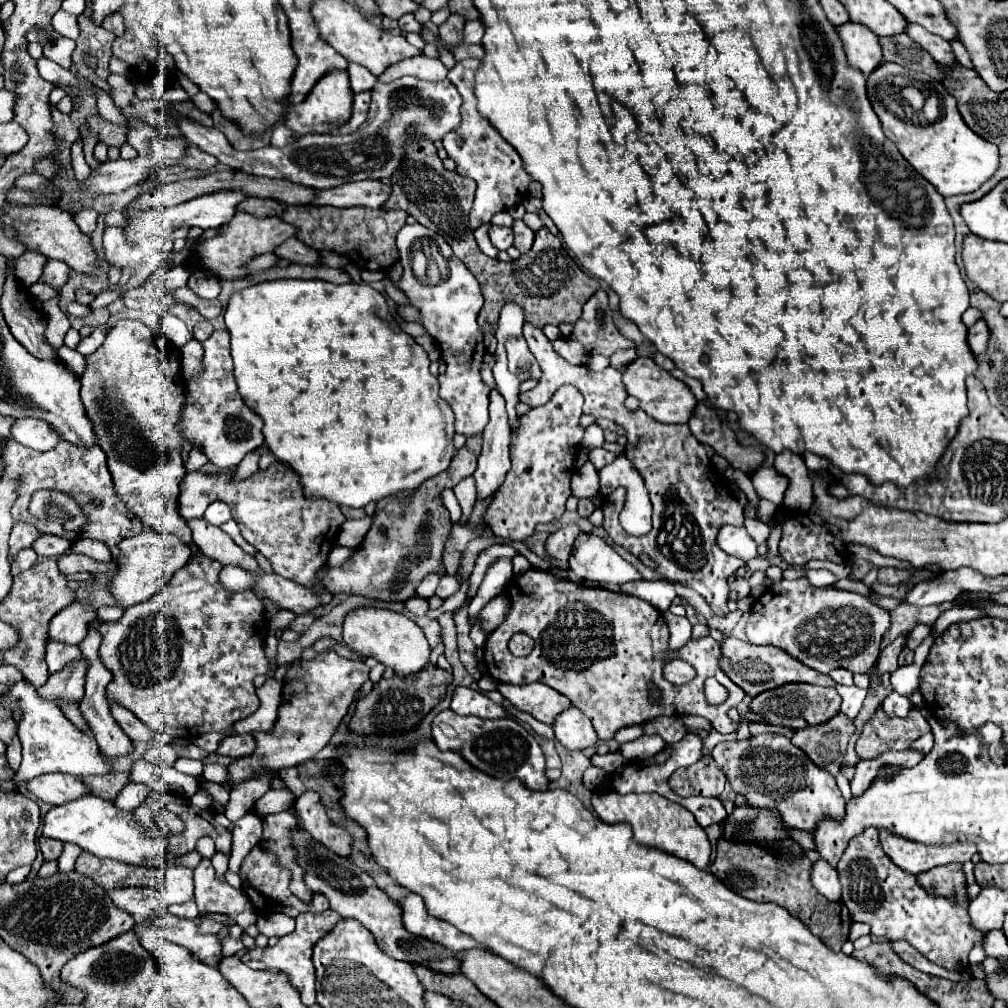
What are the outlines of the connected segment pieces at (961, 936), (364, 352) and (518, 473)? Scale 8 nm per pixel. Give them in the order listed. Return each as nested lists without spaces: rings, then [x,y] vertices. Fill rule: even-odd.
[[[867,828],[855,838],[851,838],[839,866],[839,878],[843,884],[843,904],[849,908],[853,922],[865,922],[871,926],[871,934],[885,940],[907,940],[917,952],[927,960],[947,970],[965,970],[969,968],[967,956],[973,944],[983,936],[969,918],[969,902],[979,894],[981,886],[975,880],[973,862],[963,864],[965,892],[967,900],[953,902],[927,892],[915,874],[909,874],[895,866],[889,856],[883,852],[879,842],[879,832]]]
[[[273,280],[273,282],[261,282],[255,286],[249,286],[245,290],[239,290],[231,296],[227,312],[225,312],[225,324],[231,334],[231,356],[235,364],[235,380],[239,386],[239,394],[245,400],[245,404],[257,412],[263,418],[263,434],[267,448],[285,464],[293,468],[293,472],[299,476],[299,484],[303,488],[303,494],[307,498],[325,498],[329,502],[335,502],[337,506],[347,508],[363,508],[369,502],[379,502],[383,498],[397,498],[409,502],[413,498],[413,492],[425,484],[435,474],[441,474],[449,468],[451,458],[455,452],[449,452],[449,438],[445,430],[445,418],[439,408],[439,382],[437,376],[429,372],[429,356],[427,352],[409,336],[401,334],[397,328],[391,310],[387,308],[387,302],[381,294],[377,294],[367,284],[331,284],[325,280]]]
[[[573,385],[561,386],[553,398],[519,420],[519,432],[511,440],[511,470],[497,490],[487,512],[487,526],[495,536],[525,540],[533,534],[539,522],[559,520],[565,512],[565,500],[571,496],[573,458],[583,440],[585,428],[581,426],[583,398]]]

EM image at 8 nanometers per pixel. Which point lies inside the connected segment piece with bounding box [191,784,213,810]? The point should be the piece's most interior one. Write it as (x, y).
(202, 800)

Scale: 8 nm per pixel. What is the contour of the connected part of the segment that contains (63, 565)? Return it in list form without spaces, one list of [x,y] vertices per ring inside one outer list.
[[[67,552],[63,554],[59,560],[59,572],[63,574],[73,574],[73,572],[107,572],[107,570],[117,570],[117,564],[115,562],[107,562],[107,564],[101,564],[101,562],[95,562],[93,558],[89,556],[83,556],[83,554],[73,554],[73,552]]]

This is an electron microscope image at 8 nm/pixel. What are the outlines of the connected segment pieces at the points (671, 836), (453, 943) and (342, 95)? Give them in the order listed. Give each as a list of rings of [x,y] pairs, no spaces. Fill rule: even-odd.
[[[613,790],[593,792],[591,804],[593,804],[593,810],[597,812],[599,820],[603,820],[605,824],[629,822],[633,826],[633,834],[639,844],[659,848],[667,854],[673,854],[681,860],[691,862],[693,866],[697,866],[701,870],[709,866],[711,844],[707,840],[705,830],[699,826],[699,822],[687,808],[683,808],[675,802],[669,802],[667,798],[663,798],[659,794],[625,794],[623,796]]]
[[[409,894],[399,904],[403,906],[403,924],[407,926],[407,930],[411,934],[423,936],[423,938],[433,940],[433,942],[439,942],[439,944],[443,944],[443,946],[447,946],[451,950],[457,950],[457,952],[471,950],[471,948],[481,948],[481,950],[489,950],[491,952],[489,946],[475,942],[471,936],[463,934],[455,926],[429,916],[421,896]]]
[[[333,70],[327,78],[321,78],[315,84],[311,96],[307,96],[301,104],[289,106],[285,116],[285,126],[297,132],[299,136],[329,134],[331,130],[341,128],[351,118],[351,106],[353,106],[353,92],[349,84],[349,74],[345,70]]]

